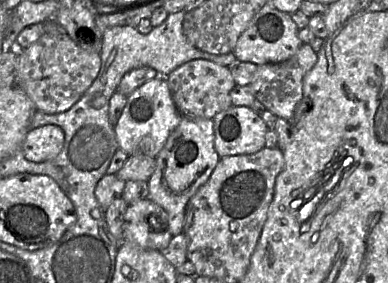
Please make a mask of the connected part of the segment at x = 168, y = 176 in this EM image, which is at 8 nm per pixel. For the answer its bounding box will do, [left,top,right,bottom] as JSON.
[148,116,220,236]

